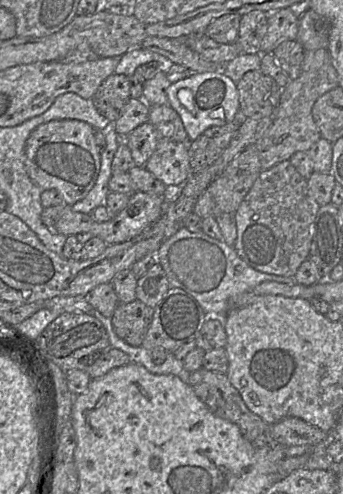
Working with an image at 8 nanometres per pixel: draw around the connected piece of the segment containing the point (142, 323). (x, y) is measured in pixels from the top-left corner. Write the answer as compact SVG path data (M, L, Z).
M136 299L130 303L119 303L111 320L119 338L131 346L140 347L153 315L154 308Z

